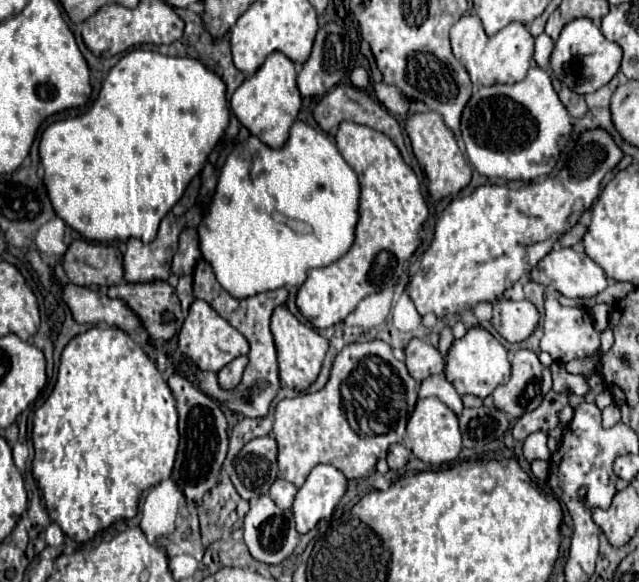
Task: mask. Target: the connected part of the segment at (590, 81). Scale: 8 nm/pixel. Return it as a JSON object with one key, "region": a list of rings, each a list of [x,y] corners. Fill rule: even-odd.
{"region":[[[581,17],[565,25],[559,39],[555,41],[555,49],[551,55],[551,69],[555,71],[559,81],[563,81],[573,91],[585,95],[601,89],[615,77],[621,65],[621,57],[623,57],[621,47],[613,41],[607,41],[593,21]]]}

